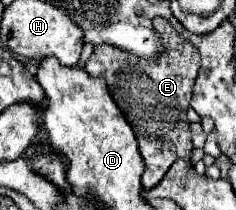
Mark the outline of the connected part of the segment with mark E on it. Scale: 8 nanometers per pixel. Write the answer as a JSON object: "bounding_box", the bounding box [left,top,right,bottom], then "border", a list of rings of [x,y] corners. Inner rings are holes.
{"bounding_box":[85,18,201,190],"border":[[[154,18],[153,26],[163,42],[163,51],[159,57],[139,60],[129,52],[123,52],[109,44],[99,44],[85,64],[89,76],[99,76],[107,80],[117,106],[125,114],[127,122],[133,126],[139,142],[139,152],[145,160],[145,174],[141,180],[145,190],[157,186],[177,158],[191,160],[193,144],[185,114],[201,64],[197,48],[183,40],[165,18]]]}

